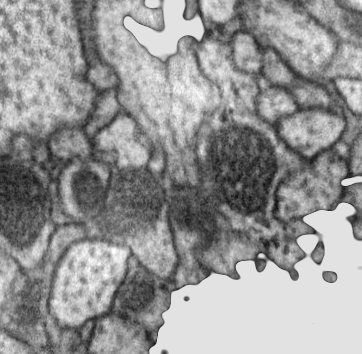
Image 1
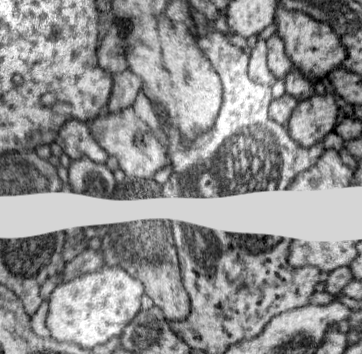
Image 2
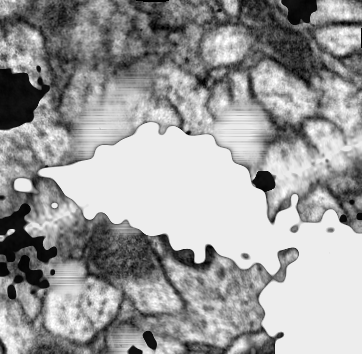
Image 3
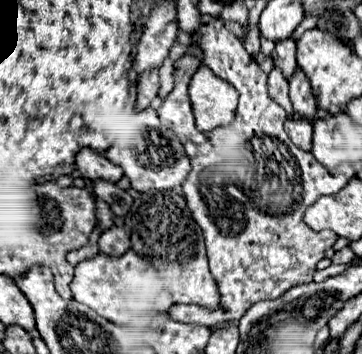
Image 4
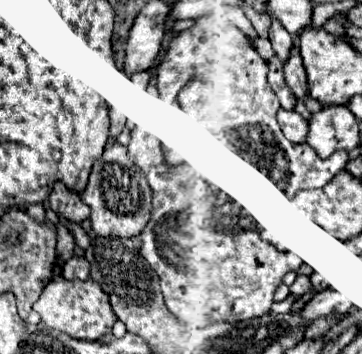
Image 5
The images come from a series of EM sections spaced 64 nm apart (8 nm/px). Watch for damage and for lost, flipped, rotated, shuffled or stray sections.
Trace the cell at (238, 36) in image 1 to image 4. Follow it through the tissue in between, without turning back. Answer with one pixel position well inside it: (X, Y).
(278, 88)

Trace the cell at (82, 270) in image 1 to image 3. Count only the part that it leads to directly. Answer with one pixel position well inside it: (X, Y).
(81, 309)

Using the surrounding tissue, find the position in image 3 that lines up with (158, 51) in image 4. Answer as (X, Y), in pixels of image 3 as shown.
(92, 91)

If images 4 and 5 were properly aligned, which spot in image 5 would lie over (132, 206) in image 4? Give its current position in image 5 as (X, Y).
(91, 241)

